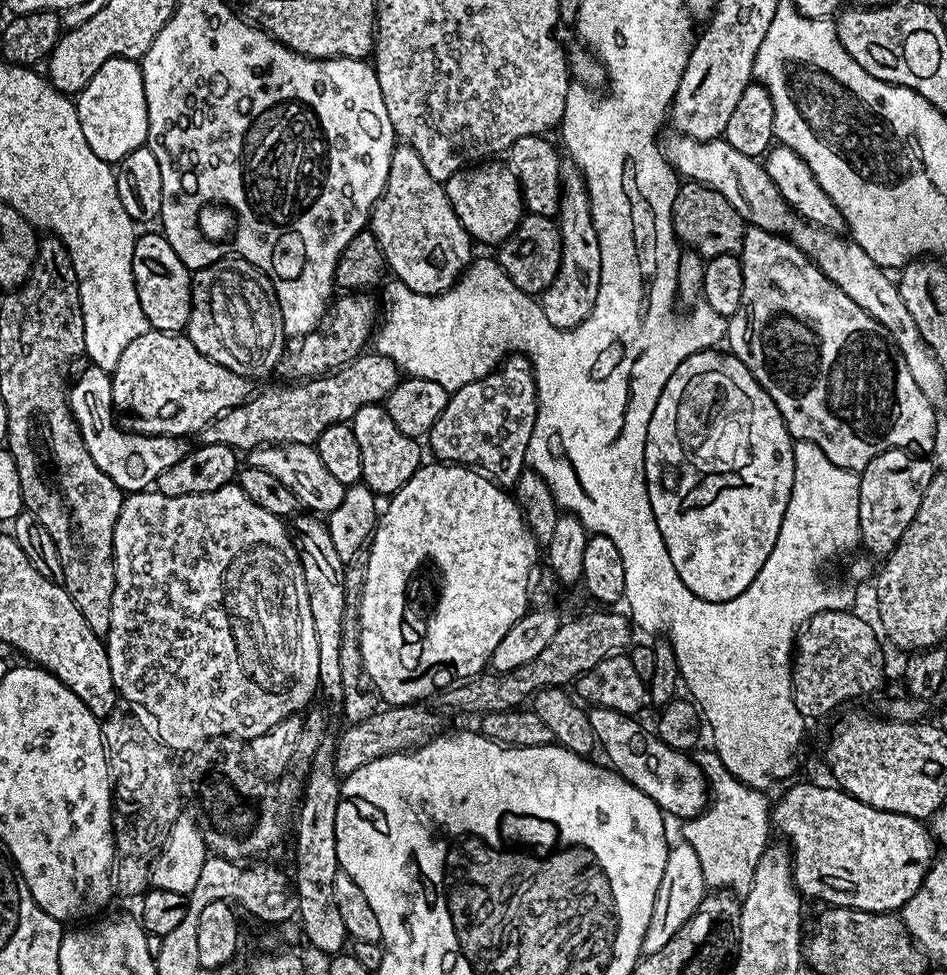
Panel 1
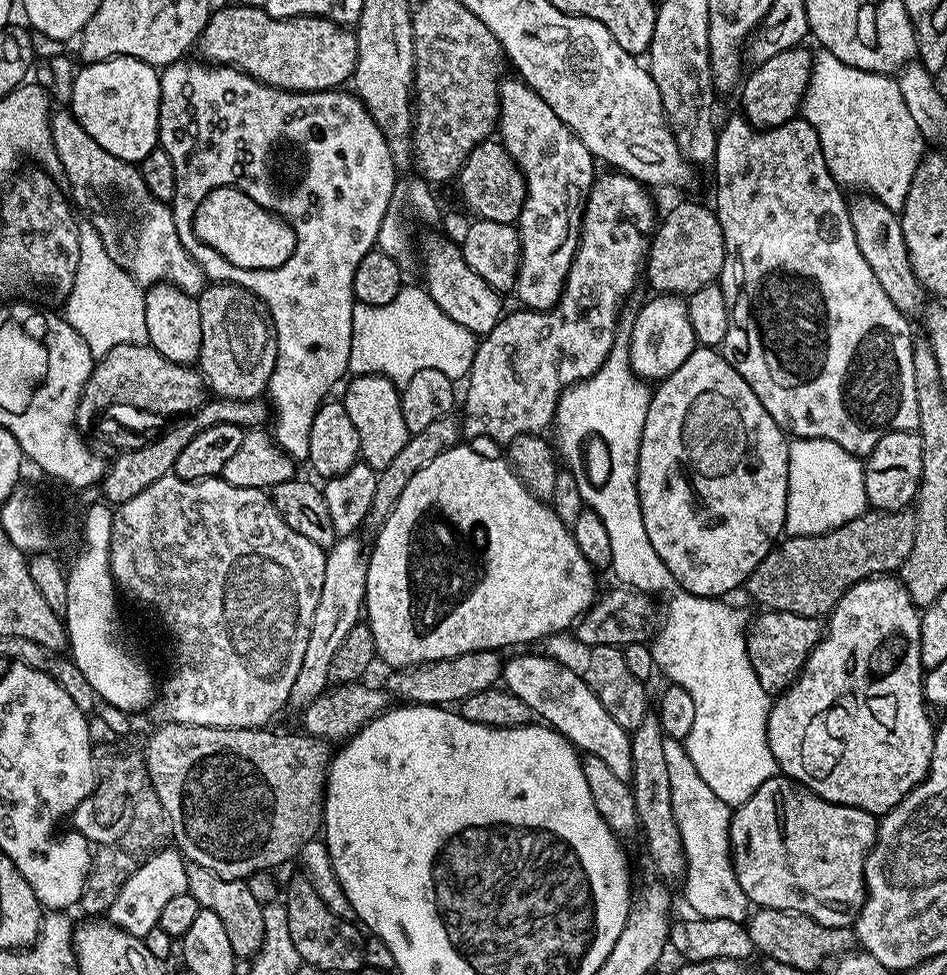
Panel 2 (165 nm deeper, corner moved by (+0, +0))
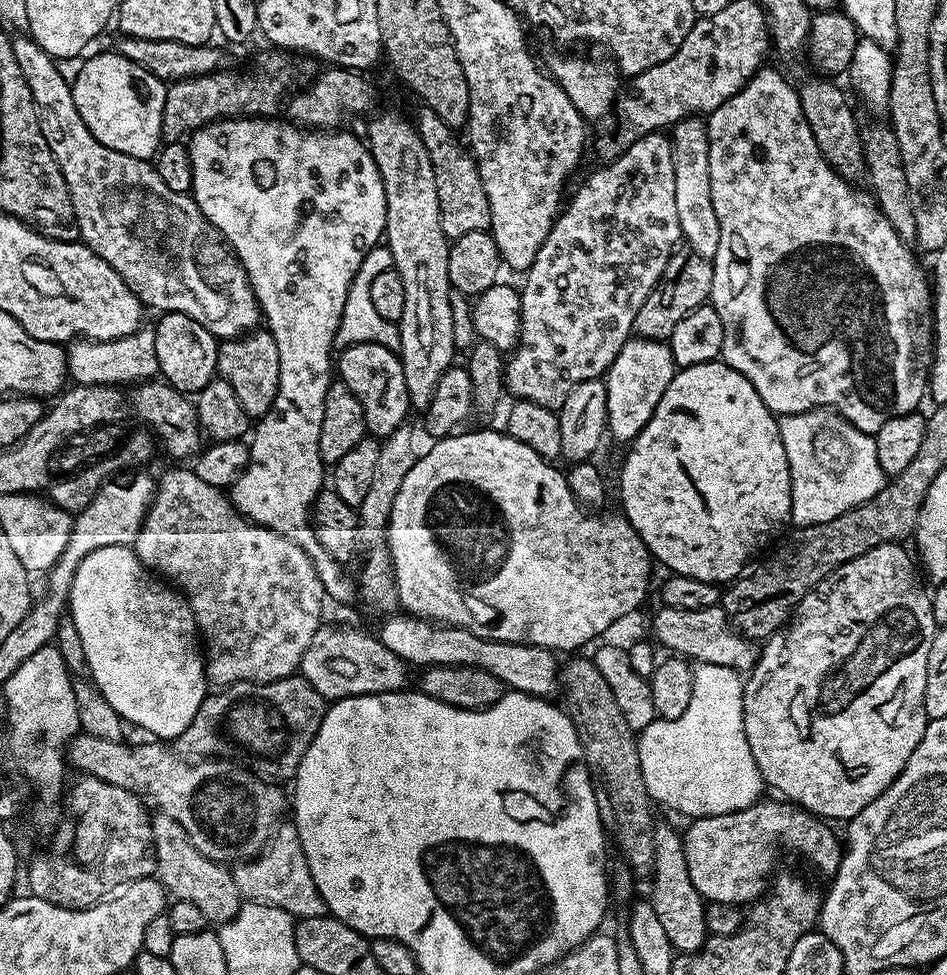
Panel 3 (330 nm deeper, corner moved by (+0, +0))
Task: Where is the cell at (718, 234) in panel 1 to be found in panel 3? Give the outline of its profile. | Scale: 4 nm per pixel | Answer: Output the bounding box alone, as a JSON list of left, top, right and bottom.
[632,254,712,341]

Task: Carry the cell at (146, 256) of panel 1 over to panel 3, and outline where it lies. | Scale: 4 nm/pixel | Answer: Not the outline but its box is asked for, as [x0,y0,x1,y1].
[154,312,218,394]

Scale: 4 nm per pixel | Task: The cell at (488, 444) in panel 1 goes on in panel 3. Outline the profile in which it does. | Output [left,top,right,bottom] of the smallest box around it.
[504,131,681,410]

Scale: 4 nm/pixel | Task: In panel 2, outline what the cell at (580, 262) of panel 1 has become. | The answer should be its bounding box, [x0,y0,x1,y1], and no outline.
[498,78,594,312]

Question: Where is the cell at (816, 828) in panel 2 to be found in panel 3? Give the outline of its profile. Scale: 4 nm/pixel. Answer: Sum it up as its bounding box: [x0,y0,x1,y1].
[683,798,842,906]

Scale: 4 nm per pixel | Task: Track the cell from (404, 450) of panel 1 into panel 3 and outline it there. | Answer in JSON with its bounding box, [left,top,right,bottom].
[338,342,410,438]

